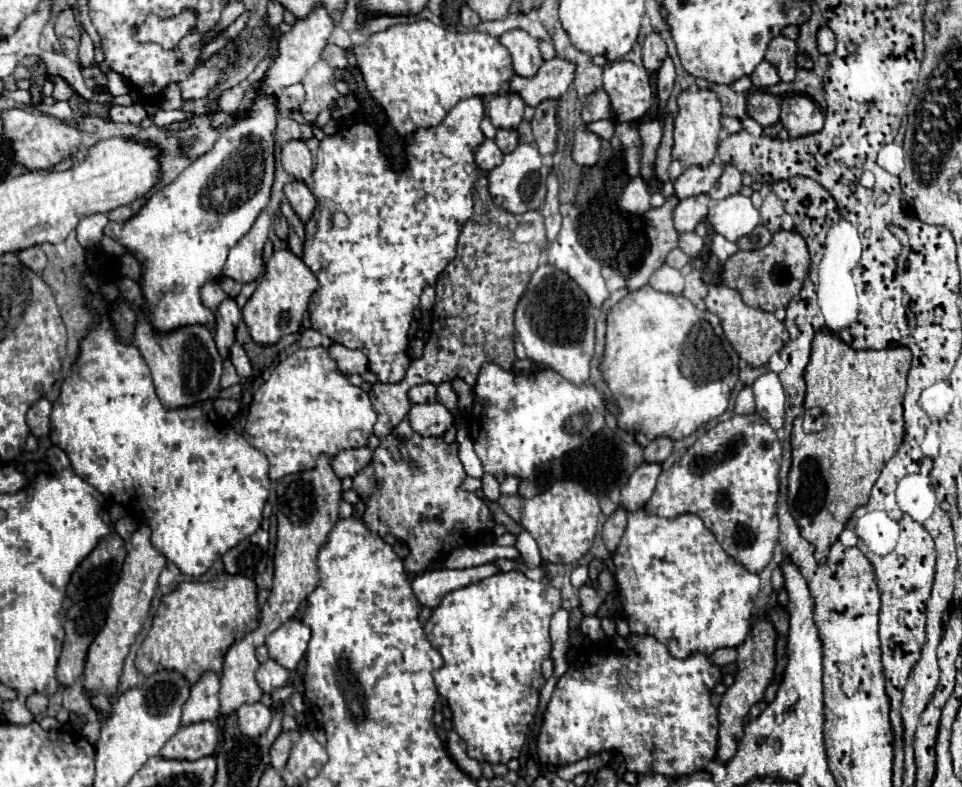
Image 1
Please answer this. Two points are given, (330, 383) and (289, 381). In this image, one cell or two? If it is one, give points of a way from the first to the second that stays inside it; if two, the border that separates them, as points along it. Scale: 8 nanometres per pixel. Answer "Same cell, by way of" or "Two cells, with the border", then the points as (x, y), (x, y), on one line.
Same cell, by way of (327, 386)

